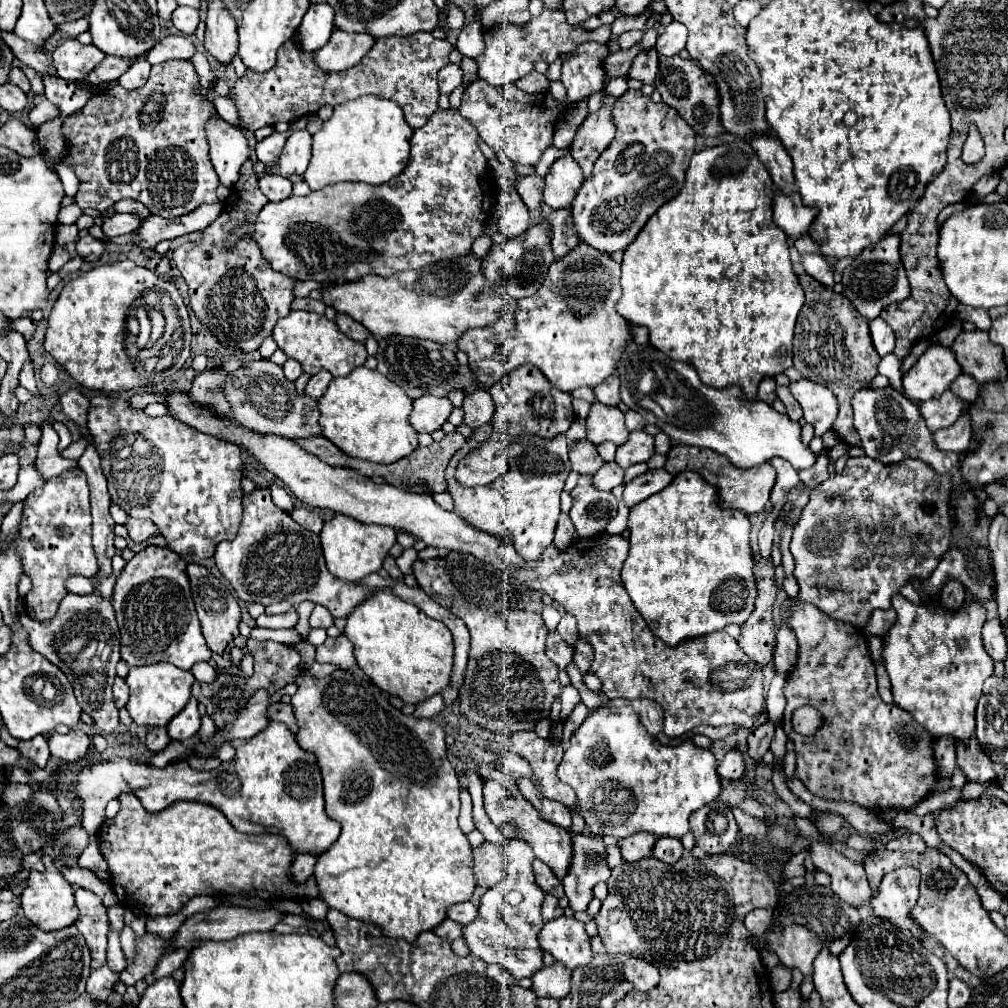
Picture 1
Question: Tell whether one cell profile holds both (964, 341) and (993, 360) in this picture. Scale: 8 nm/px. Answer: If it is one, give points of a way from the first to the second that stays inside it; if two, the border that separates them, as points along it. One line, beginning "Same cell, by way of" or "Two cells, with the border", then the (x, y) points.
Same cell, by way of (979, 350)

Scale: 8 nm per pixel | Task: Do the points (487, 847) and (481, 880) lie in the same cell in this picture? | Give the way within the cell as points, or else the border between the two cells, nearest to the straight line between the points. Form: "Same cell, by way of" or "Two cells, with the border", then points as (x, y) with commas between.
Same cell, by way of (490, 867)

